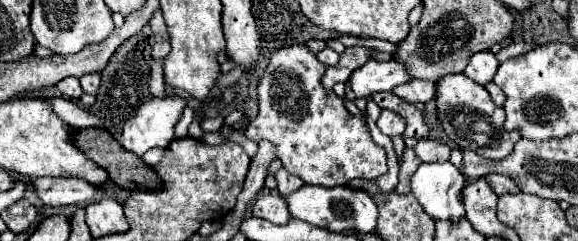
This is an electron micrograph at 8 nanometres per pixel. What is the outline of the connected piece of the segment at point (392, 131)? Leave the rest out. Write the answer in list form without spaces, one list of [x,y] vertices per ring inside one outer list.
[[[382,109],[382,115],[380,115],[380,119],[378,119],[376,123],[378,123],[378,129],[380,129],[384,135],[388,135],[388,137],[398,137],[398,135],[402,135],[404,129],[406,129],[404,119],[402,119],[398,113],[388,111],[388,109]]]

